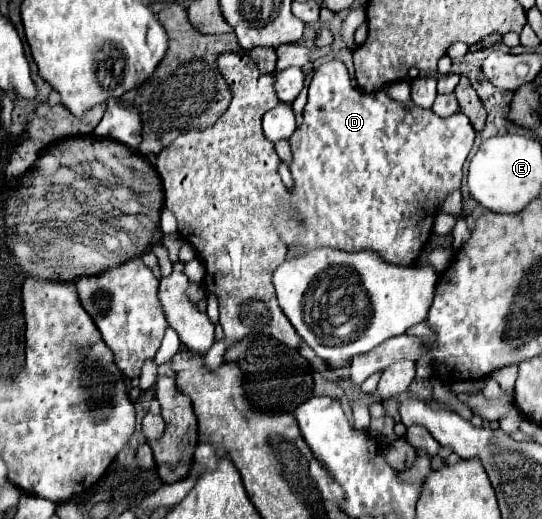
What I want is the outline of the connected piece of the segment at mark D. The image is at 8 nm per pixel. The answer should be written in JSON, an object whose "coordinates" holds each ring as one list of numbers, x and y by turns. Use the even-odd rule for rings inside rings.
{"coordinates":[[332,59,316,69,316,75,314,75,314,79,310,83,310,89,308,89,308,103,306,103,304,113,302,113,302,125,290,137,292,163,288,167,290,167,290,173,292,173,292,179,294,179,294,189,290,191,288,207,280,209,278,215,274,217,274,227,276,227,278,235,280,235,280,239,288,245,288,249,294,251,294,255,308,253,308,251,312,251,316,247,332,247,332,249,340,249,340,251,372,249,372,251,380,253,380,257,386,259,388,263,412,265,418,259,418,255,422,253,424,243,428,241,428,237,432,233,434,217,436,217,436,211,438,211,442,199,446,199,454,189,460,189,462,167,464,167,464,161,466,161,466,157,468,157,468,153,470,153,470,149,474,145,474,137,476,137,476,133,474,133,474,129,470,125,470,119,464,113,458,111,456,115,450,115,448,119,442,119,442,117,434,115,434,111,422,109,422,107,414,105,412,101,408,105,402,105,400,101,390,99,384,89,376,91,376,93,364,93,362,89,356,89,352,85,346,65,342,61,338,61,338,59],[288,209,294,209,298,215,296,217,288,215,286,213]]}

